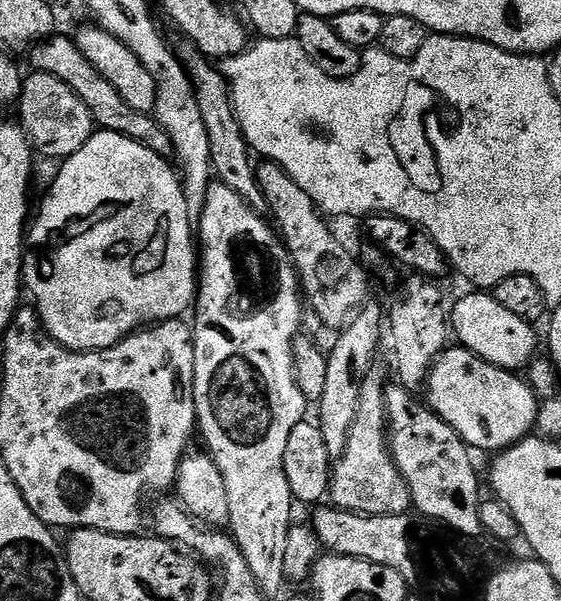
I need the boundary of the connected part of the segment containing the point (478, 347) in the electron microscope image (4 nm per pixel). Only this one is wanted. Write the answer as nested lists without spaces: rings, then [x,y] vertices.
[[[472,292],[476,294],[468,294],[465,298],[460,298],[456,302],[456,307],[450,310],[450,326],[454,331],[456,338],[461,347],[470,352],[474,352],[482,360],[486,360],[491,366],[501,366],[503,370],[511,370],[520,372],[525,369],[537,357],[536,351],[536,330],[529,319],[522,316],[514,316],[514,312],[506,312],[506,308],[502,308],[502,304],[498,304],[498,300],[493,298],[488,292]]]

